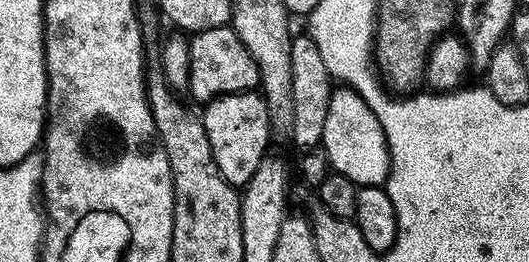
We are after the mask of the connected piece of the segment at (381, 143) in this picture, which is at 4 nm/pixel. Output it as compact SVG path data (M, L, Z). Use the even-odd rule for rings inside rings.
M337 86L331 90L321 148L329 160L331 170L351 179L359 188L383 186L389 177L390 149L384 129L375 113L354 89Z

